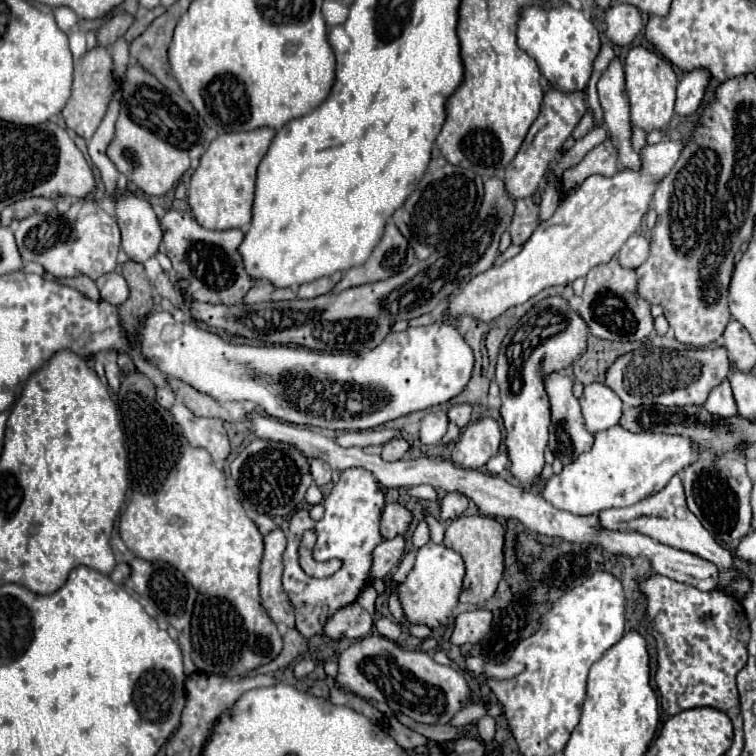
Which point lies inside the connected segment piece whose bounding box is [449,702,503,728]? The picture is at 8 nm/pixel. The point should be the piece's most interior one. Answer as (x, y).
(475, 710)

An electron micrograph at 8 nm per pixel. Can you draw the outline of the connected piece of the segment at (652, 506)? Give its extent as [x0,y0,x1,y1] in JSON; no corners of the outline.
[597,476,741,598]

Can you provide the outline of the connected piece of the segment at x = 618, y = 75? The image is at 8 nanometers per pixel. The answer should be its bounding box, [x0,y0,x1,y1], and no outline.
[597,58,639,168]

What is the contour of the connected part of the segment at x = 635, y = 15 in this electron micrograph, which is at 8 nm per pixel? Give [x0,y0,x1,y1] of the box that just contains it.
[607,4,643,46]

